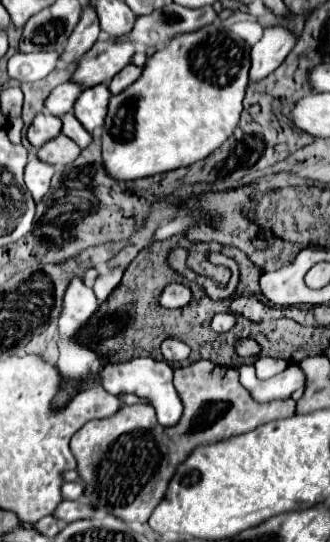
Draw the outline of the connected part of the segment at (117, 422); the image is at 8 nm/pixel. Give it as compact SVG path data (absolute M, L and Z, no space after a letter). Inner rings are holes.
M195 361L187 367L175 369L173 385L175 385L179 397L183 399L183 407L185 407L183 417L175 427L161 427L159 421L155 419L153 407L139 403L139 405L123 405L111 417L89 421L85 427L81 427L73 435L71 451L73 451L75 461L77 461L77 473L81 477L83 487L85 487L81 501L91 503L95 507L95 517L115 515L125 523L131 523L131 521L147 523L151 511L163 499L167 483L171 481L171 475L175 473L177 465L183 459L187 459L187 455L189 455L189 451L193 451L193 447L197 447L201 443L227 439L231 435L251 431L251 429L255 429L263 423L269 423L273 419L287 417L287 415L283 415L281 405L271 405L271 401L269 403L257 403L251 397L251 393L235 381L235 377L229 377L229 373L225 373L225 367L215 365L211 361ZM229 385L235 389L235 405L229 405Z

